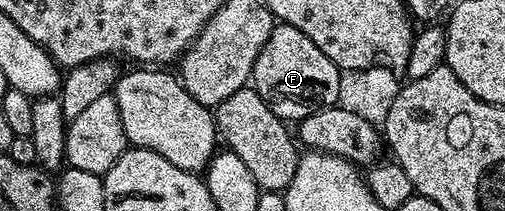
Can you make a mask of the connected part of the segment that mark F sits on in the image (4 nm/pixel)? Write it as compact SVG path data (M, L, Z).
M279 22L269 34L269 42L261 46L261 54L257 54L257 62L251 71L251 80L255 91L261 94L261 98L265 98L273 114L280 116L284 122L298 122L317 110L338 105L340 71L338 66L327 58L305 34L301 34L301 30L297 30L297 26Z

